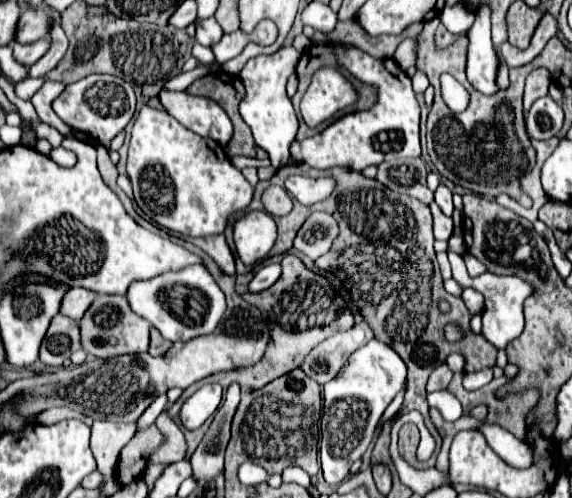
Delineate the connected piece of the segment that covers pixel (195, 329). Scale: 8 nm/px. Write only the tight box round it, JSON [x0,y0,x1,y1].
[127,264,225,342]

